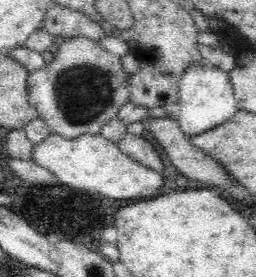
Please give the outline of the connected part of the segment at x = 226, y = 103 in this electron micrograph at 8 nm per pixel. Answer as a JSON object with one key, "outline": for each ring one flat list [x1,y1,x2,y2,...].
{"outline":[[190,64,178,80,178,125,185,135,194,136,227,122,239,110,230,73,214,65]]}

